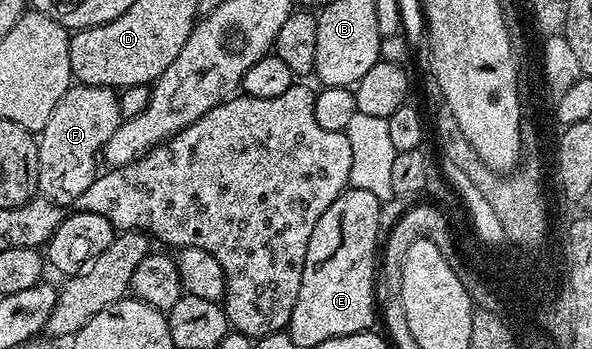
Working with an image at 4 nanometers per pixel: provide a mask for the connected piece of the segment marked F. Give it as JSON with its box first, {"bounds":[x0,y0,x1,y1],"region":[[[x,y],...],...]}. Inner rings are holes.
{"bounds":[37,85,120,205],"region":[[[72,85],[57,101],[53,113],[49,113],[49,121],[45,121],[45,129],[37,135],[38,194],[60,205],[74,204],[76,197],[93,185],[103,146],[113,137],[120,122],[119,95],[112,88]]]}

